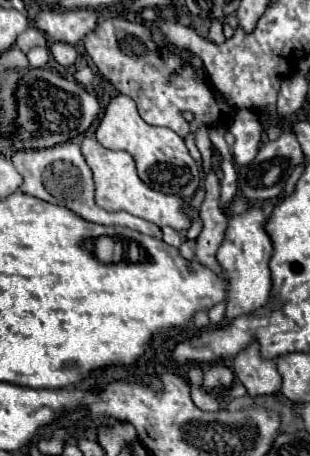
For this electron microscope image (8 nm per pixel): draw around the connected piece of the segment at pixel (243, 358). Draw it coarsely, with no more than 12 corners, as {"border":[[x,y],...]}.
{"border":[[255,342],[233,358],[233,372],[249,396],[277,394],[275,360]]}

